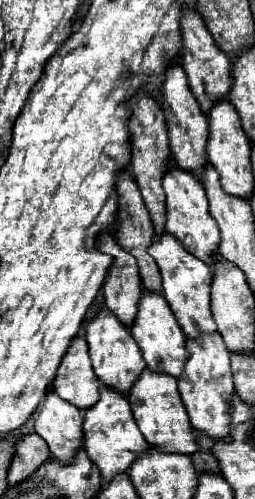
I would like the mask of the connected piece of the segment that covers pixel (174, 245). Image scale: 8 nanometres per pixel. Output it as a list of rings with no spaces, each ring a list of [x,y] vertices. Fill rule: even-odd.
[[[162,232],[158,236],[152,238],[152,244],[148,246],[148,254],[156,260],[160,274],[162,274],[162,294],[166,298],[166,302],[170,304],[178,324],[182,326],[184,334],[188,338],[196,338],[202,332],[214,332],[216,324],[212,320],[210,314],[210,268],[194,258],[188,250],[184,250],[184,246],[178,242],[178,238],[174,238],[170,232]]]

